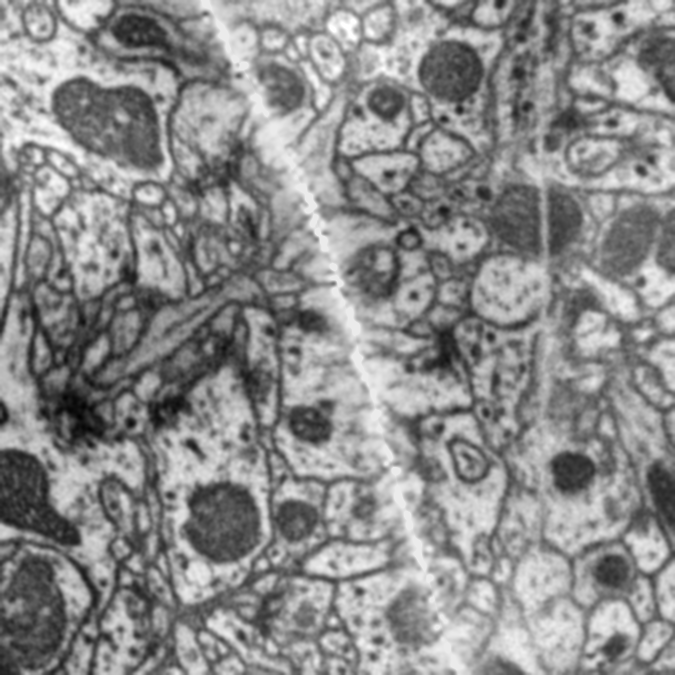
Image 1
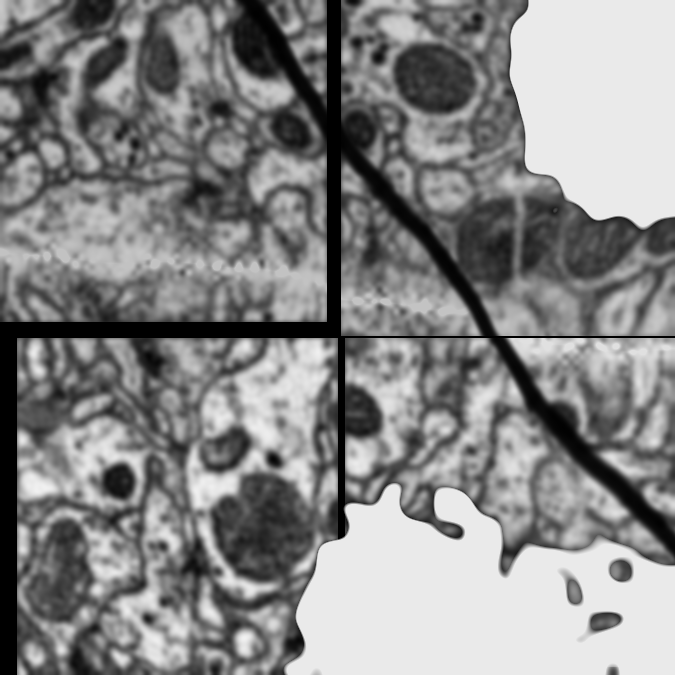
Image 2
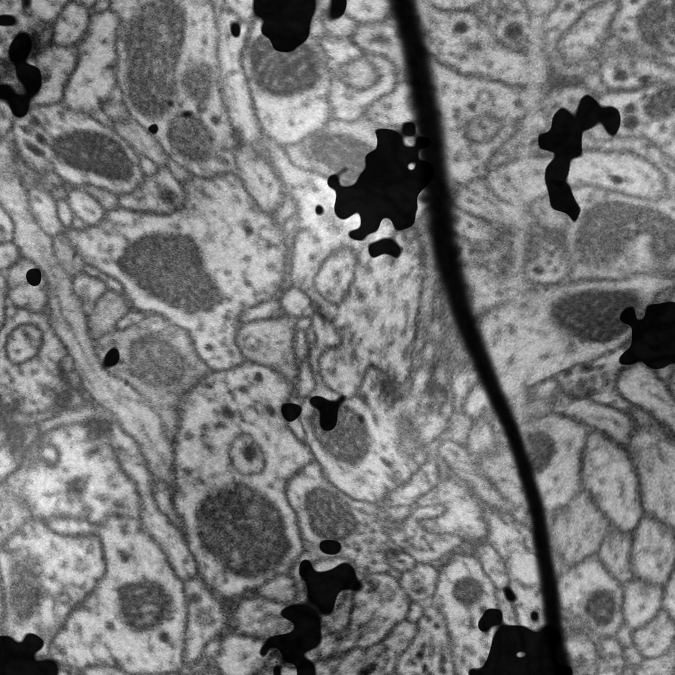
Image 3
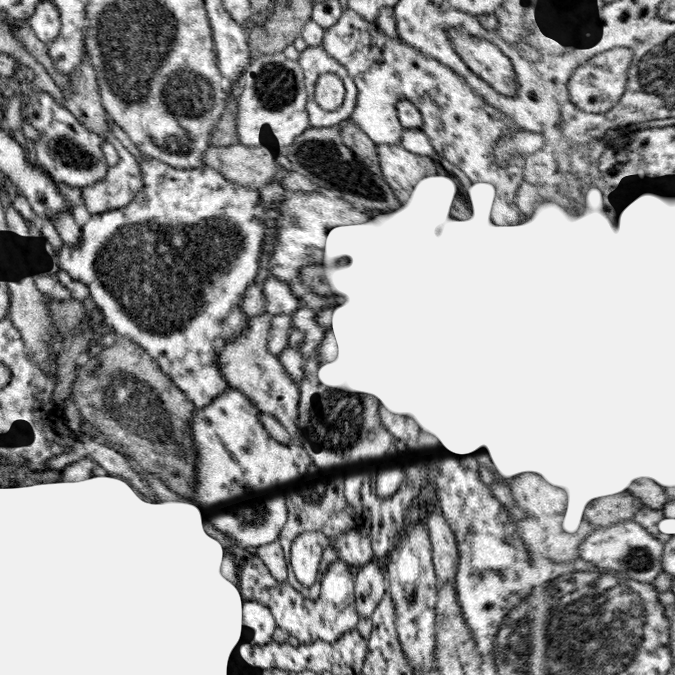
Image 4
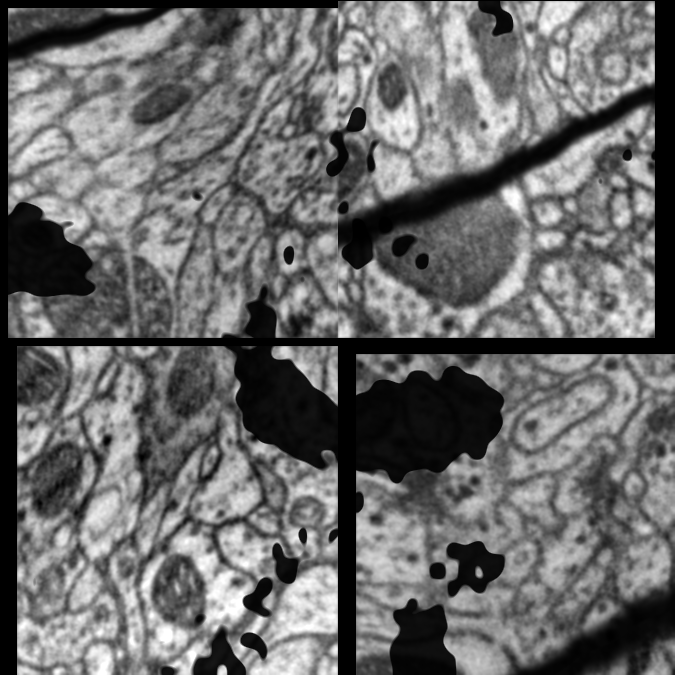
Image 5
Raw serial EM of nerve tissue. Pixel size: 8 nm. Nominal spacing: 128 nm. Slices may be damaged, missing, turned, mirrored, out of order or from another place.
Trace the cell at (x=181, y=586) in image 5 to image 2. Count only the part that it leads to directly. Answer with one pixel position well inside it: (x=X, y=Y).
(x=156, y=628)

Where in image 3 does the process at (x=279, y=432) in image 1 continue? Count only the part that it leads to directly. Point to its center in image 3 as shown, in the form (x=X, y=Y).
(x=356, y=446)

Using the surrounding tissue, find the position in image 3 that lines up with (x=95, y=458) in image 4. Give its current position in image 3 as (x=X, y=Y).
(x=106, y=421)

